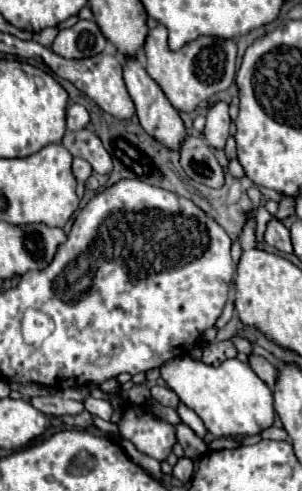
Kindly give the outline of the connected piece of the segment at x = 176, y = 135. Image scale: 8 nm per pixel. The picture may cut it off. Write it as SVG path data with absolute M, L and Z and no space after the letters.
M125 56L123 60L125 60L123 62L123 80L125 80L125 86L127 86L133 102L135 102L137 118L139 118L143 130L147 134L153 134L153 138L157 138L159 142L165 142L165 146L173 146L175 150L179 150L181 138L185 138L185 126L183 126L183 120L179 118L179 112L171 106L171 102L165 98L163 90L147 74L147 70L143 68L143 64L137 58Z

